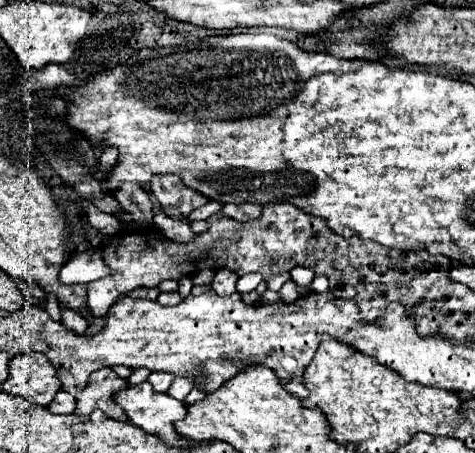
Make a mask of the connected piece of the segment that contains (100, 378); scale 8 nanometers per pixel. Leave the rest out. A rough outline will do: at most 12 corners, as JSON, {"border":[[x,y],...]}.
{"border":[[98,369],[76,395],[76,415],[102,409],[128,419],[112,395],[126,387],[112,369]]}

